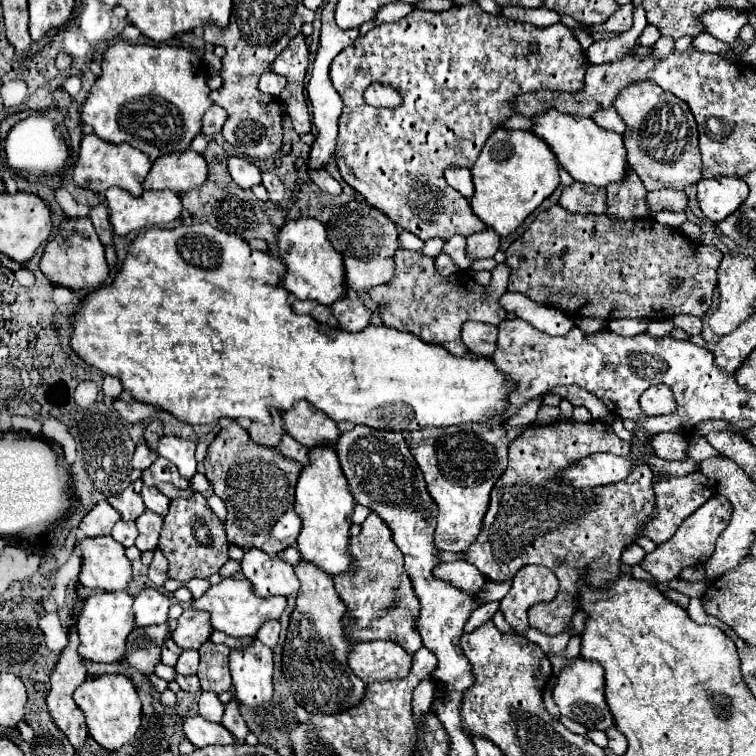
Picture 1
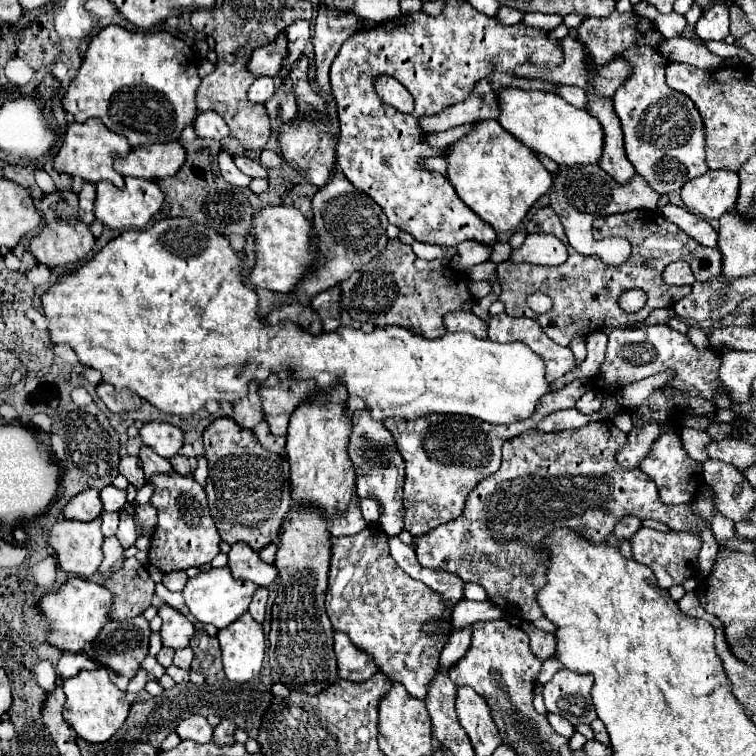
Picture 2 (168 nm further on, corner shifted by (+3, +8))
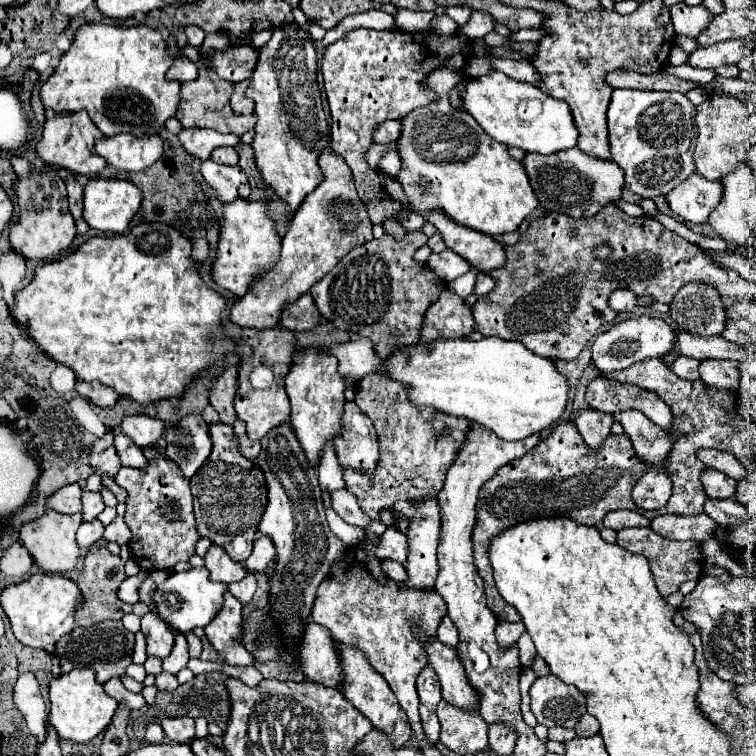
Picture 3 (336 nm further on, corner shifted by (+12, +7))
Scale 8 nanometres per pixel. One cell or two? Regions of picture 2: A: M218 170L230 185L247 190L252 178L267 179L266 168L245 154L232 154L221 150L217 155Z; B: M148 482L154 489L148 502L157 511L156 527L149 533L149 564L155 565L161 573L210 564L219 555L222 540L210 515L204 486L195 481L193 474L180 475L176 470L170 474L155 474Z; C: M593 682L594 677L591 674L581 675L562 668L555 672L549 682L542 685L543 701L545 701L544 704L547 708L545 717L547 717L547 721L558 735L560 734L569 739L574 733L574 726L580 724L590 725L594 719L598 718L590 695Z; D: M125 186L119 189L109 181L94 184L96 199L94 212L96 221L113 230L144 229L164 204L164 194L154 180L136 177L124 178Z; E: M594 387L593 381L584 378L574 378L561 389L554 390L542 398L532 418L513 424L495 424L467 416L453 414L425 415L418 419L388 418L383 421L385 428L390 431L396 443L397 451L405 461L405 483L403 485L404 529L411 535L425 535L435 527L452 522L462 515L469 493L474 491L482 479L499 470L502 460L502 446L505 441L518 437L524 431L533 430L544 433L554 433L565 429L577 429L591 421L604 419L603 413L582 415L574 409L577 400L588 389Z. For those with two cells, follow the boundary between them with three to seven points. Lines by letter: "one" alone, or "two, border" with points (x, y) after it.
A: two, border (232, 155), (233, 163), (251, 178)
B: one
C: two, border (547, 712), (560, 714), (573, 726)
D: one
E: two, border (573, 408), (553, 410), (532, 427)

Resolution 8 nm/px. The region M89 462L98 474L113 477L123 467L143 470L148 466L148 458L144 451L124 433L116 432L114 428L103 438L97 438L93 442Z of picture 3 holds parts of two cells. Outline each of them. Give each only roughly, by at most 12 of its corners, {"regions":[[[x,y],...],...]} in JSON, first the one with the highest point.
{"regions":[[[112,428],[92,444],[89,462],[98,474],[115,477],[123,468]],[[117,432],[114,445],[123,467],[146,469],[148,458]]]}

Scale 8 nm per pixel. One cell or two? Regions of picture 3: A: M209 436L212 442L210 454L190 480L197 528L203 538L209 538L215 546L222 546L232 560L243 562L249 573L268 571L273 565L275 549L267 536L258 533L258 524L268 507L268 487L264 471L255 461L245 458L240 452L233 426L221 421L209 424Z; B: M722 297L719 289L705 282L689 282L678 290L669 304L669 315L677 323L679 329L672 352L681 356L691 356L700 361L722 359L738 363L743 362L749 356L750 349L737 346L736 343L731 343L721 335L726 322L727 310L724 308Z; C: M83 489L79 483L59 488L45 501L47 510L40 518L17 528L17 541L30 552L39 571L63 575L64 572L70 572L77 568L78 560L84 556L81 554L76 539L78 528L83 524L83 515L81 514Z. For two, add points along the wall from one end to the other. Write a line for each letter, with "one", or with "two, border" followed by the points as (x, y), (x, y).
A: two, border (257, 532), (252, 540), (249, 556), (244, 562)
B: two, border (679, 331), (689, 331), (701, 335), (720, 335)
C: two, border (47, 509), (50, 508), (65, 514), (80, 513)

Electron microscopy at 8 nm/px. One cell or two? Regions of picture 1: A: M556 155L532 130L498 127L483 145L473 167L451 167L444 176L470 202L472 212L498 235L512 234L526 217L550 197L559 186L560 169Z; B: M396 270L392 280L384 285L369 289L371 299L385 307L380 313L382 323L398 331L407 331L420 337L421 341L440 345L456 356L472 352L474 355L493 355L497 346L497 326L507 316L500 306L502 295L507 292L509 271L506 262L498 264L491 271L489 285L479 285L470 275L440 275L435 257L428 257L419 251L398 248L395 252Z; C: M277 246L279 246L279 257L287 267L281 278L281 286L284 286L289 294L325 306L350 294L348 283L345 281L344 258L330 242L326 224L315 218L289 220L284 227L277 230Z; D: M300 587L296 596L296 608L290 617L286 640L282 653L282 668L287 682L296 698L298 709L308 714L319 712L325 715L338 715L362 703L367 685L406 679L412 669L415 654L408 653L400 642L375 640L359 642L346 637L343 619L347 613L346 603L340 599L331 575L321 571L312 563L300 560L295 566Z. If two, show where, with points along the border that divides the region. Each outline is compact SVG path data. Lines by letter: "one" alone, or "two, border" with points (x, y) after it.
A: two, border (470, 169), (474, 187), (471, 201)
B: two, border (496, 326), (483, 321), (468, 320), (461, 327), (460, 335), (461, 340), (469, 351)
C: one
D: two, border (357, 643), (348, 652), (347, 663), (366, 686)

